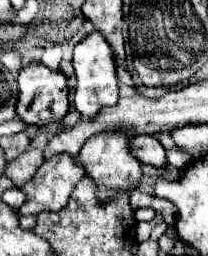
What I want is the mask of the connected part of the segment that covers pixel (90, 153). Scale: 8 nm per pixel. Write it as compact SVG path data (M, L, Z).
M101 133L91 137L79 157L77 157L77 165L81 165L85 169L85 173L93 179L93 183L97 185L97 201L99 203L107 203L113 197L117 197L119 193L129 193L133 187L141 185L141 163L129 153L129 135L119 135L119 133Z

